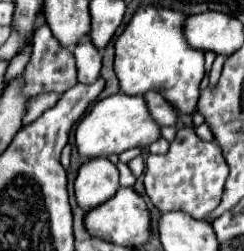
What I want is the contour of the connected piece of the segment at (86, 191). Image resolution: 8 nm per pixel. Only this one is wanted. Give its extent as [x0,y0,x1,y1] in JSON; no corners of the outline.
[75,158,119,212]

